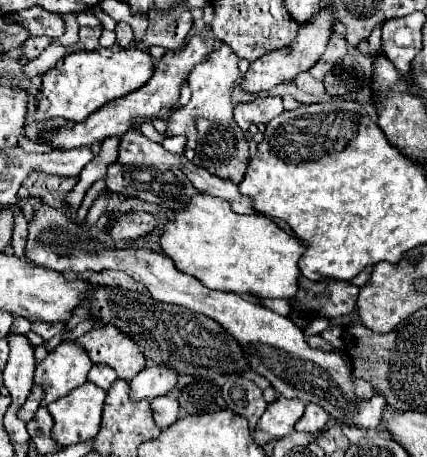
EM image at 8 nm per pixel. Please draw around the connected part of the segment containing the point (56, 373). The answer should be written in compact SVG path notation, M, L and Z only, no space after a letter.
M77 341L61 343L35 369L35 383L45 389L41 405L47 407L51 401L65 397L71 389L83 385L89 369L91 361Z

